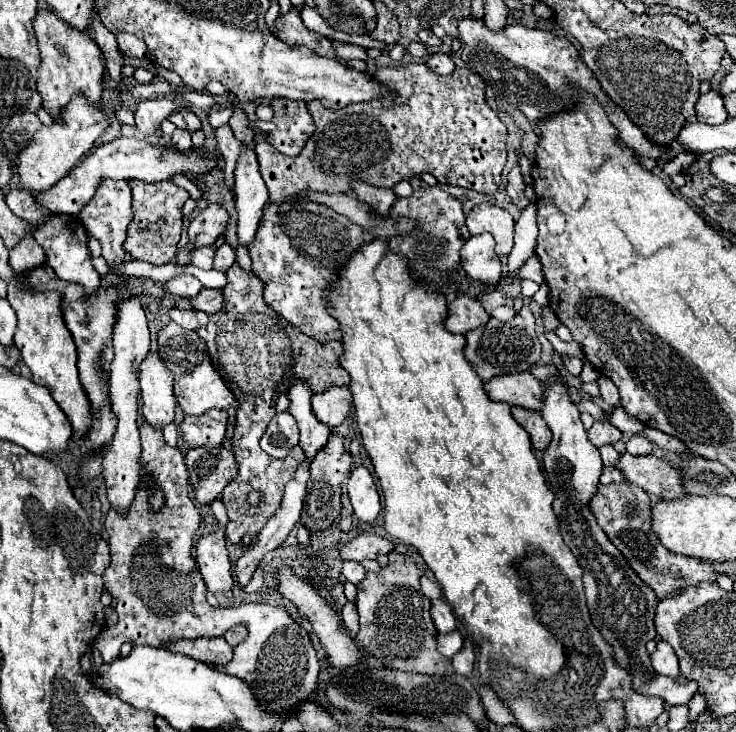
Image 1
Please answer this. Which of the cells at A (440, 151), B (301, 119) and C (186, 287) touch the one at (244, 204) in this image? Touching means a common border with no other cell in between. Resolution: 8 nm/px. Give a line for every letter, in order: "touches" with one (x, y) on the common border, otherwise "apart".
A: touches (261, 174)
B: apart
C: apart

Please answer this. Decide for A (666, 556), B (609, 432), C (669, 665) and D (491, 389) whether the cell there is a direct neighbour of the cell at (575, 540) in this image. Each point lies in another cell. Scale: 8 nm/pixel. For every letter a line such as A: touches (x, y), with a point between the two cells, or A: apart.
A: touches (619, 549)
B: touches (590, 441)
C: touches (660, 673)
D: touches (544, 396)

